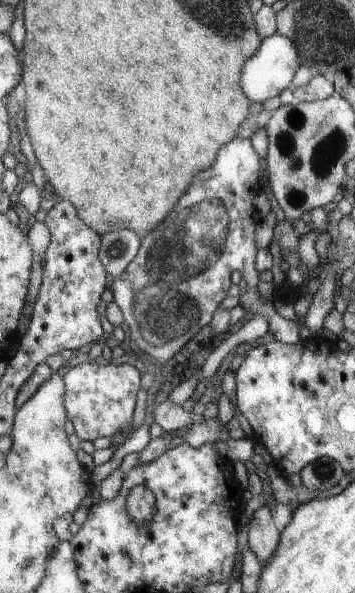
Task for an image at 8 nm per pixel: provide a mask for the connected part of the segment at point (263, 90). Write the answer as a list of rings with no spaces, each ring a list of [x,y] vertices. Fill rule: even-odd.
[[[276,30],[271,36],[263,38],[263,44],[259,50],[244,66],[242,89],[254,106],[258,107],[261,102],[264,103],[269,98],[279,95],[285,88],[292,87],[291,80],[300,65],[301,54],[296,43]]]

